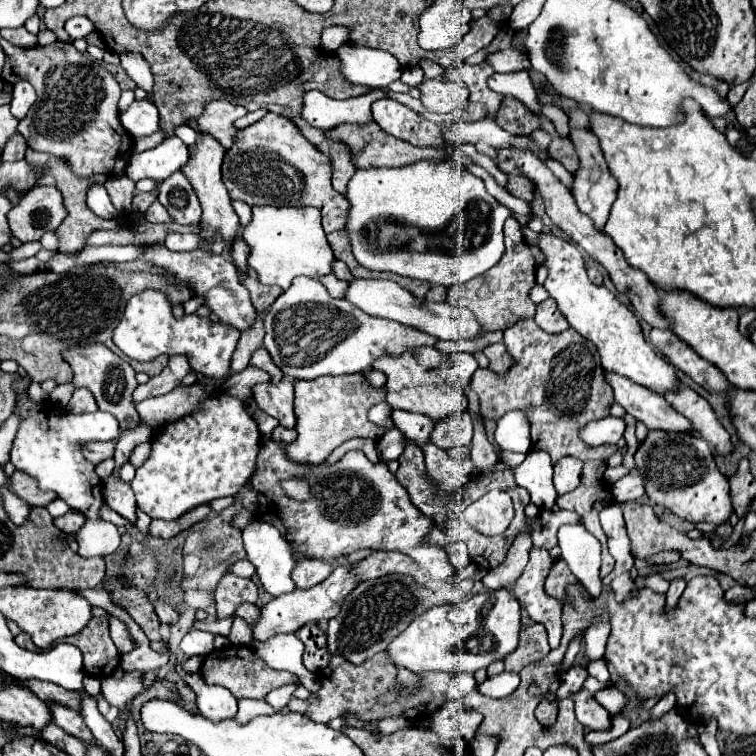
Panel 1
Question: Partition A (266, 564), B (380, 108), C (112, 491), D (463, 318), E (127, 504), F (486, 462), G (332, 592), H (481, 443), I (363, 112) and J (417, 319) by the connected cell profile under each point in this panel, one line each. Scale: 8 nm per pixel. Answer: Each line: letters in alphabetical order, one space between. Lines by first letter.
A
B
C E
D J
F H
G
I

